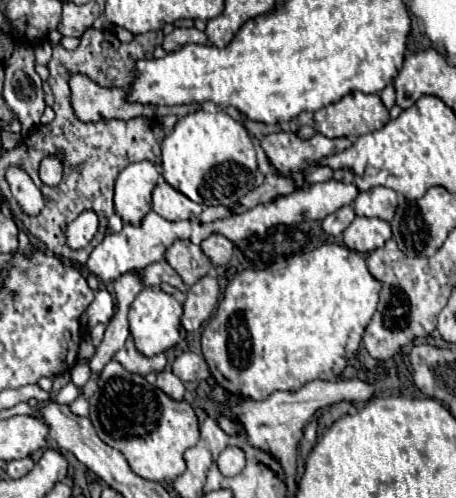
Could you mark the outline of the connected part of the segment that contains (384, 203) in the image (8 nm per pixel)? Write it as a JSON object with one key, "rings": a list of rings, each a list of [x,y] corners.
{"rings":[[[374,187],[366,193],[360,193],[354,199],[354,211],[362,217],[378,217],[384,221],[392,221],[396,207],[398,207],[398,195],[394,189],[388,187]]]}

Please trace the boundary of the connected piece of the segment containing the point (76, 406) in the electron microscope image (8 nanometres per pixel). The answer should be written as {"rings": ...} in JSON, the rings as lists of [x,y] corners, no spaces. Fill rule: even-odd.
{"rings":[[[82,393],[73,403],[69,405],[69,407],[73,413],[76,413],[76,415],[80,415],[82,417],[89,416],[90,405]]]}

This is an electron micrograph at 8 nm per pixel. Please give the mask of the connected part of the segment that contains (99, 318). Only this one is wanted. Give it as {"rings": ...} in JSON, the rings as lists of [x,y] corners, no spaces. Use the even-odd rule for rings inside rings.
{"rings":[[[98,289],[94,301],[90,303],[90,307],[84,311],[84,315],[80,317],[80,323],[86,331],[90,331],[94,325],[98,323],[108,323],[114,315],[114,299],[106,289]]]}

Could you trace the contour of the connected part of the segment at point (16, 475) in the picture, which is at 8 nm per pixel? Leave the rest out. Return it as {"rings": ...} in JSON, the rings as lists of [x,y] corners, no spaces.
{"rings":[[[24,457],[24,459],[18,459],[18,461],[10,461],[6,473],[8,473],[10,479],[20,479],[20,477],[24,477],[32,469],[32,465],[34,465],[32,457]]]}

